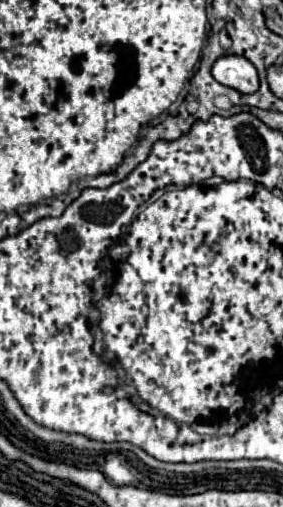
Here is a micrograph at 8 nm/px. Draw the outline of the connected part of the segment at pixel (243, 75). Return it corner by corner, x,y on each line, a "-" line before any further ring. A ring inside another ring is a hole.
223,55
213,65
213,77
241,93
255,93
259,89
259,77
255,65
241,55

